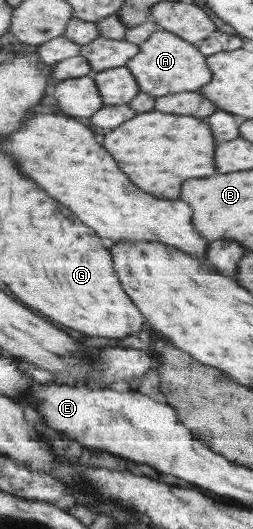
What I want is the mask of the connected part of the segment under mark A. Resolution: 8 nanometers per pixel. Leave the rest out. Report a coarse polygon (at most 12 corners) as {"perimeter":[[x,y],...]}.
{"perimeter":[[159,30],[128,66],[168,96],[213,81],[199,44]]}

